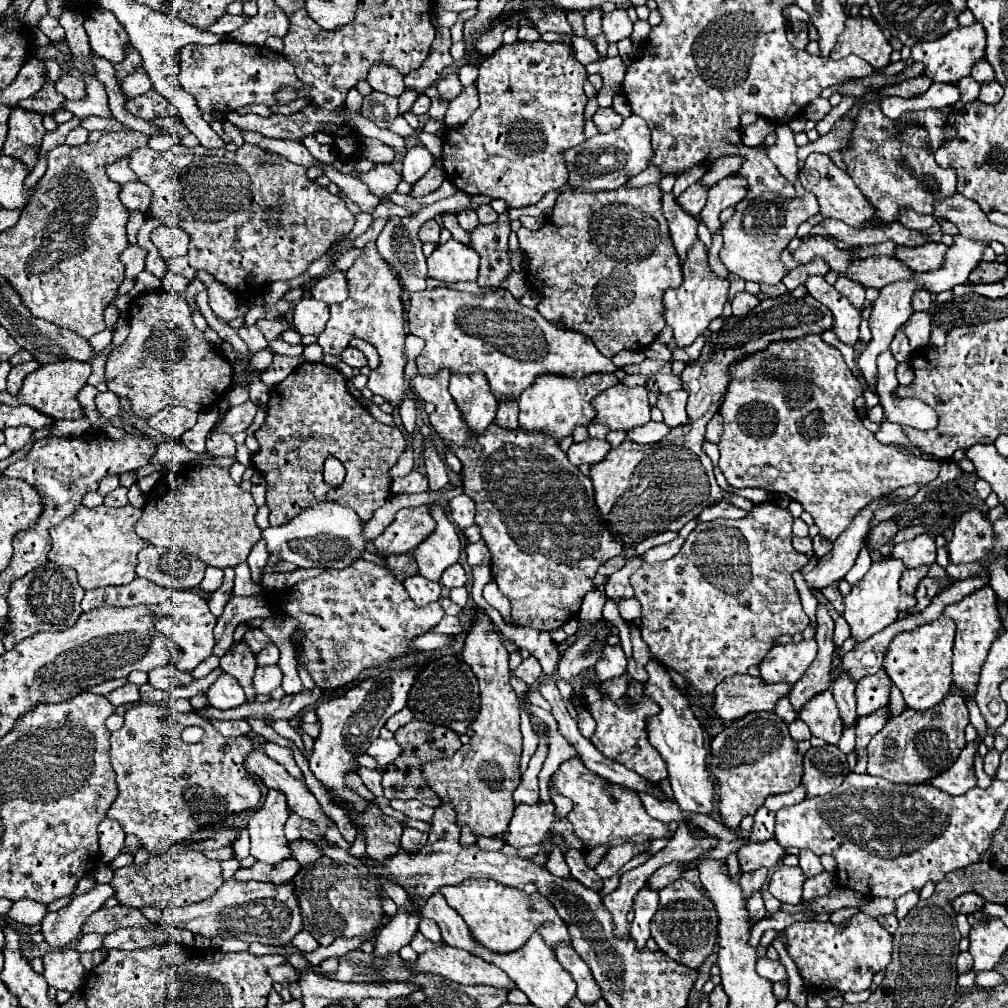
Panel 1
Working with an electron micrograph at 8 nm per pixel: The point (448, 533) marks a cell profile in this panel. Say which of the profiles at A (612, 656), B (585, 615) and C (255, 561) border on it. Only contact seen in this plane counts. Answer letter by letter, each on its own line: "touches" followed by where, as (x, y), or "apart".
A: apart
B: apart
C: apart

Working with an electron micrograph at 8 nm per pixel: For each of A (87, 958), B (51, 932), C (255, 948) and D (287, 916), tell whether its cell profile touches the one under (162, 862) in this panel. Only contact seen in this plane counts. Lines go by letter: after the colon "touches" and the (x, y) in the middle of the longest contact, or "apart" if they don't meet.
A: apart
B: touches (112, 888)
C: apart
D: touches (194, 902)

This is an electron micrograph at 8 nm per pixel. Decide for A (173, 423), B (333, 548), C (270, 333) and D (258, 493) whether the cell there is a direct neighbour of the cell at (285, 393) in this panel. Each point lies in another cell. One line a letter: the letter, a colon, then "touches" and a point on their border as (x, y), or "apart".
A: apart
B: touches (317, 505)
C: apart
D: touches (265, 484)

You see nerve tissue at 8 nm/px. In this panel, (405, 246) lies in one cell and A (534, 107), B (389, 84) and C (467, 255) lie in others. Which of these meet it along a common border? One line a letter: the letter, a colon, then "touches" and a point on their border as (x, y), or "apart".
A: touches (464, 192)
B: apart
C: touches (427, 268)

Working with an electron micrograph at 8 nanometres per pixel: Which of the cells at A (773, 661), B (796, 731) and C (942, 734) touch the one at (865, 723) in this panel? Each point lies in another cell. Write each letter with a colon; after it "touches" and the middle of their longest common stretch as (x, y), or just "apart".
A: apart
B: apart
C: touches (868, 744)

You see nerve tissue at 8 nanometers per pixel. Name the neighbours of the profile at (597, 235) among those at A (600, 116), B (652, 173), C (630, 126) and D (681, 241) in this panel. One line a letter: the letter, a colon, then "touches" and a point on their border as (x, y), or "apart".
A: apart
B: touches (642, 186)
C: touches (593, 192)
D: touches (669, 230)

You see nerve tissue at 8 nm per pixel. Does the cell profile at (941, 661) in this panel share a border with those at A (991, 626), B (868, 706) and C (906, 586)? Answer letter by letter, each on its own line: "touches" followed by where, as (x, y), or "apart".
A: touches (952, 646)
B: touches (887, 674)
C: apart

